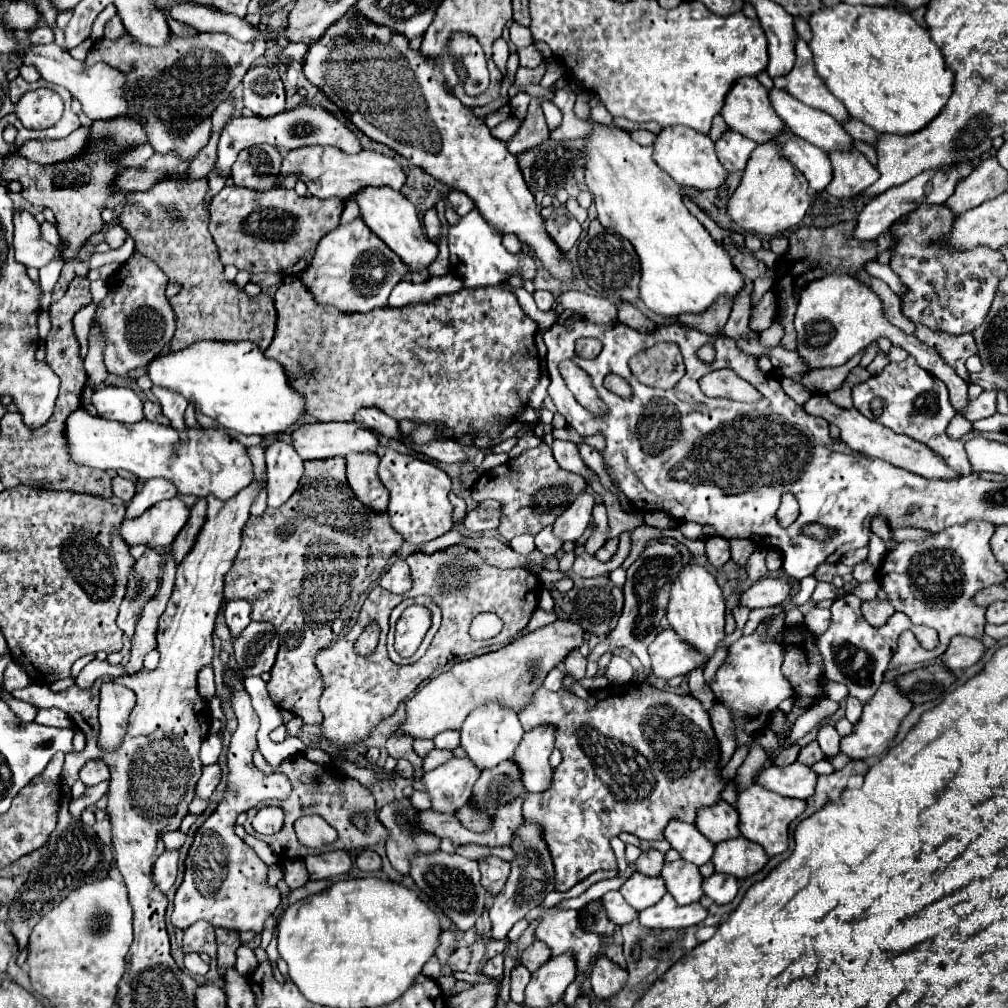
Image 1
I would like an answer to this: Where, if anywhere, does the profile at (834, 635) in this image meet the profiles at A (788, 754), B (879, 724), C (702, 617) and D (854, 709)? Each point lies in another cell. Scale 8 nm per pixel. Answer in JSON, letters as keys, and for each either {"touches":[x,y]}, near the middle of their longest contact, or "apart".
{"A":"apart","B":{"touches":[874,693]},"C":"apart","D":{"touches":[856,699]}}

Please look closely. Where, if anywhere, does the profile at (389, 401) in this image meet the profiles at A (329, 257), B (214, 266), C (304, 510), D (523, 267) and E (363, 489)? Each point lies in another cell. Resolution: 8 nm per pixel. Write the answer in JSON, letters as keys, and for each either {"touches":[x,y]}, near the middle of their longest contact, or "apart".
{"A":{"touches":[333,306]},"B":{"touches":[275,323]},"C":"apart","D":{"touches":[484,287]},"E":"apart"}

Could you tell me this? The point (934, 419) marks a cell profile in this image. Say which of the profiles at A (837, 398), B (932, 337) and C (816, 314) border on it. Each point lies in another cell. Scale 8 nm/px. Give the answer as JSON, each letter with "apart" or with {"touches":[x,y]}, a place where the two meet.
{"A":{"touches":[851,394]},"B":"apart","C":{"touches":[936,377]}}

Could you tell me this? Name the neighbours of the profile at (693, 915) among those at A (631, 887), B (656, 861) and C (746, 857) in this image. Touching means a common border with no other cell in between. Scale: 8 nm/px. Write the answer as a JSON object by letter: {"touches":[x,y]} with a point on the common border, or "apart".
{"A":{"touches":[654,904]},"B":"apart","C":"apart"}

